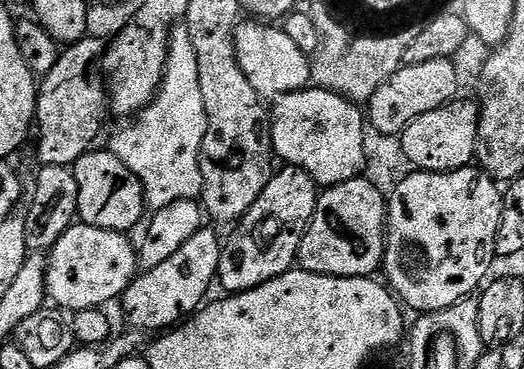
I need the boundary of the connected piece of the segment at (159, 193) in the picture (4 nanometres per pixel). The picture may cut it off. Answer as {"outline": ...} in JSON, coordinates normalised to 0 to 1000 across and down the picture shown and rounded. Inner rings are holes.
{"outline":[[[351,60],[324,79],[324,144],[300,260],[242,336],[248,339],[219,363],[206,401],[267,482],[281,556],[300,569],[338,542],[378,542],[385,526],[378,420],[397,352],[397,309],[382,255],[382,179],[374,179],[370,103],[359,92]]]}

